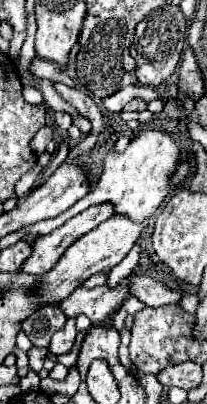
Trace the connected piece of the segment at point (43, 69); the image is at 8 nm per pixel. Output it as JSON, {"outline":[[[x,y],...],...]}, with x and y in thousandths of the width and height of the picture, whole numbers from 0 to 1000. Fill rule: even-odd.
{"outline":[[[169,144],[169,149],[150,153],[150,178],[159,178],[169,188],[188,188],[188,193],[237,193],[237,198],[266,198],[266,203],[304,203],[304,208],[324,208],[333,218],[362,213],[353,198],[343,198],[275,158],[217,153],[217,149],[198,149],[198,144]]]}

